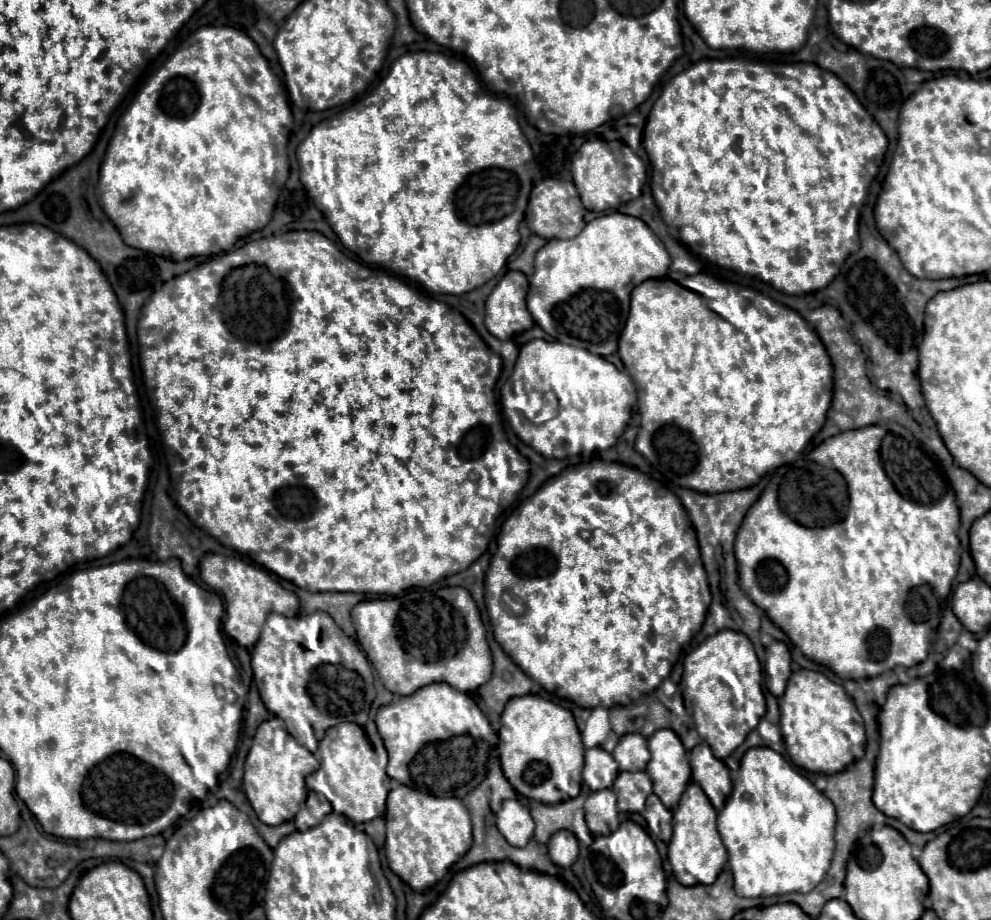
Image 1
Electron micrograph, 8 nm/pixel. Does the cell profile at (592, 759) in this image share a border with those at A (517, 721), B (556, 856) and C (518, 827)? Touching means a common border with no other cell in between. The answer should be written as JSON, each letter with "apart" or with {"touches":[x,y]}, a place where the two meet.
{"A":{"touches":[582,768]},"B":"apart","C":"apart"}

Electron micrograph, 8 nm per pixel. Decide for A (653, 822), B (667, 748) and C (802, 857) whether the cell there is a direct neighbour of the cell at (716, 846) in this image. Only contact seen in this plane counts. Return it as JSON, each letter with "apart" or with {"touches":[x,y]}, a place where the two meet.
{"A":{"touches":[672,827]},"B":{"touches":[681,796]},"C":{"touches":[721,839]}}

